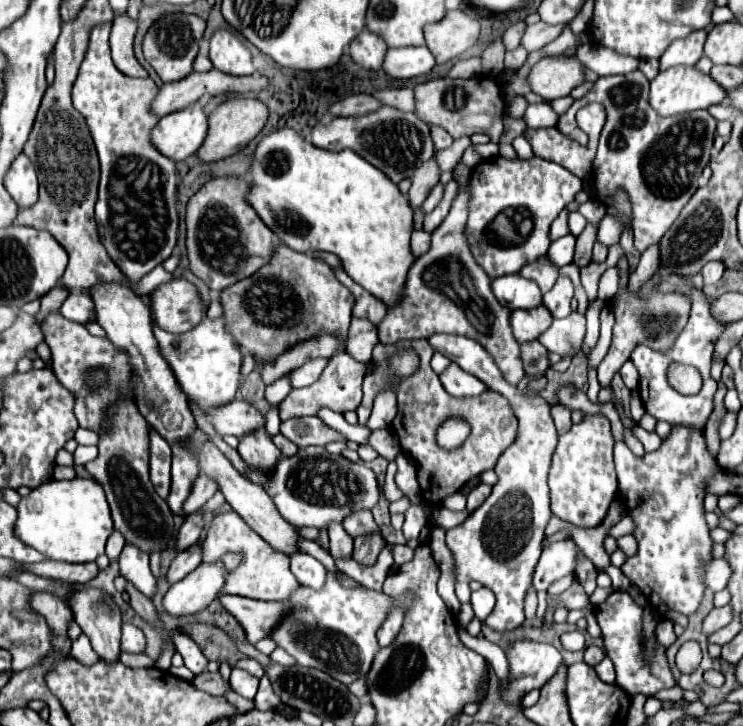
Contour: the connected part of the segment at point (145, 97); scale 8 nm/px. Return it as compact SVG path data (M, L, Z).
M98 24L90 30L90 42L86 56L80 64L76 82L72 86L72 104L74 108L86 118L90 134L94 138L94 146L100 158L100 192L96 202L96 222L100 230L100 240L106 246L114 264L122 270L122 274L132 282L138 284L138 278L148 274L152 268L162 264L170 258L176 240L178 240L178 210L176 210L176 194L178 194L178 174L176 166L170 158L162 156L150 144L150 130L160 120L150 112L150 104L158 94L158 86L152 78L132 78L122 74L110 56L108 36L110 24Z

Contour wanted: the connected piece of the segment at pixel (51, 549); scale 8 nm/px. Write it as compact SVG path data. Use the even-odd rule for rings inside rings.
M92 478L50 480L34 488L18 504L18 520L14 528L16 536L24 544L36 548L46 558L74 564L94 562L100 554L104 554L104 544L112 530L114 524L104 490Z

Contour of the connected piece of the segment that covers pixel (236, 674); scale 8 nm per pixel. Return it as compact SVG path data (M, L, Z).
M232 668L230 684L232 684L232 690L244 698L254 698L254 694L258 690L258 678L240 668Z

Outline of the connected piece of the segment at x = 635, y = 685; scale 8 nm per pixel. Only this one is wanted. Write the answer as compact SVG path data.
M613 592L603 604L597 607L595 616L602 628L602 634L604 634L606 656L612 660L612 664L616 668L616 684L620 688L624 688L630 696L634 696L634 694L654 696L656 692L660 692L664 688L676 686L668 660L666 660L666 656L662 656L664 654L662 646L656 646L656 656L652 656L650 662L646 664L644 650L642 650L642 608L636 606L628 592Z

